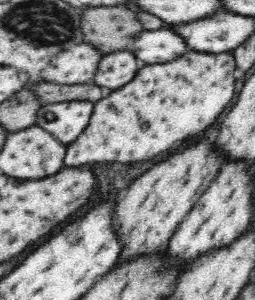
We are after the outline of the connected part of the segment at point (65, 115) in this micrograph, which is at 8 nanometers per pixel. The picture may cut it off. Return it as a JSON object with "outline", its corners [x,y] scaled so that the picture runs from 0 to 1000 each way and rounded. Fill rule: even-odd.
{"outline":[[[286,333],[169,350],[145,373],[137,417],[208,447],[231,473],[271,480],[349,413],[365,347],[373,343],[349,333]]]}

